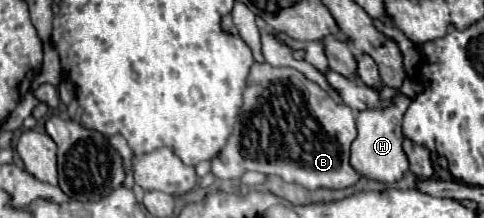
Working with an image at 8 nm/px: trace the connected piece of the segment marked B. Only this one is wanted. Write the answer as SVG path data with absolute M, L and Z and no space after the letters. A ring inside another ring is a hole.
M255 63L247 77L243 91L243 107L235 121L233 133L223 151L211 161L215 179L239 179L245 171L259 171L265 175L279 175L285 181L299 183L307 189L347 189L353 187L363 175L357 175L349 163L349 147L357 137L353 111L347 105L337 105L319 85L305 79L303 73L291 67L273 67L269 63ZM291 123L309 123L309 131L289 129Z

